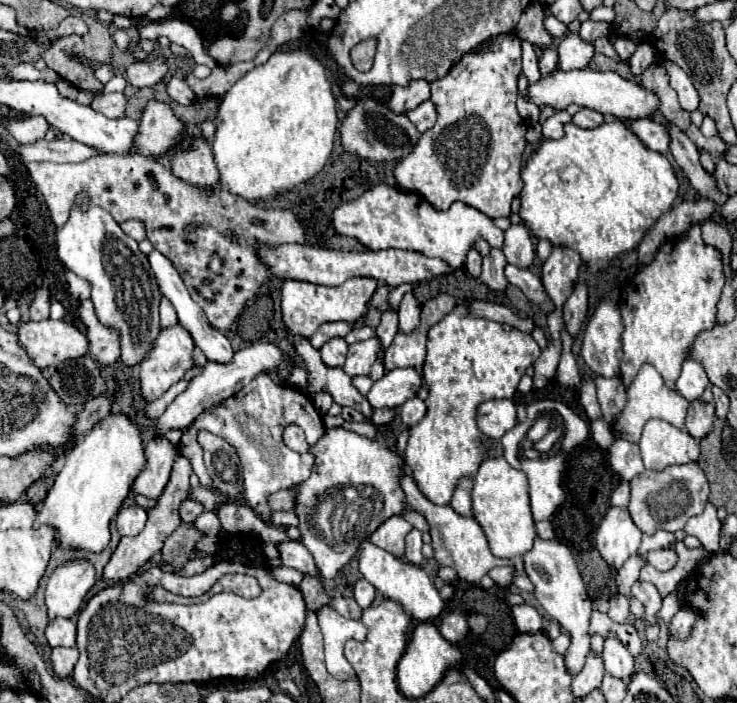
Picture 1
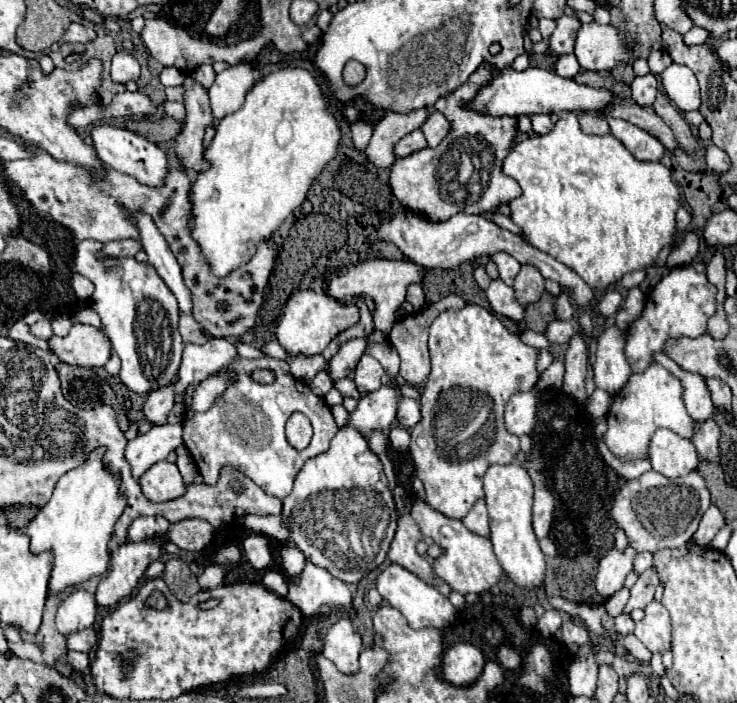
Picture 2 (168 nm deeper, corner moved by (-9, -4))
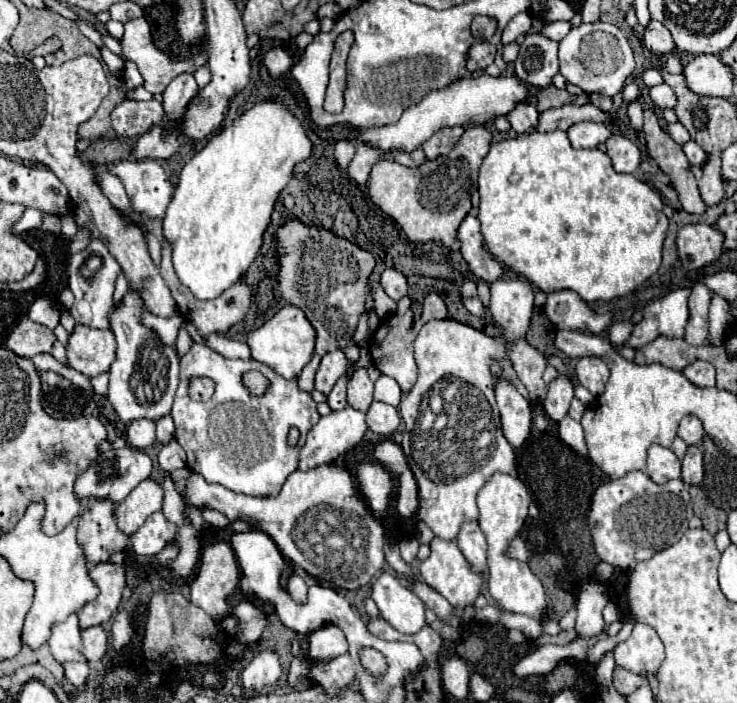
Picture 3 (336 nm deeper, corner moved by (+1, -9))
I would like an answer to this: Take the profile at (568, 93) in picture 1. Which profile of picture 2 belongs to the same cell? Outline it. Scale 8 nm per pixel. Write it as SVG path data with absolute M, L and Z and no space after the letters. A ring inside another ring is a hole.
M528 66L526 70L514 70L514 68L500 70L464 106L496 118L496 116L520 116L520 114L532 116L532 114L550 114L550 112L556 112L556 114L558 112L596 112L612 102L616 102L612 92L588 88L584 84L576 84L570 78L562 78L556 72Z

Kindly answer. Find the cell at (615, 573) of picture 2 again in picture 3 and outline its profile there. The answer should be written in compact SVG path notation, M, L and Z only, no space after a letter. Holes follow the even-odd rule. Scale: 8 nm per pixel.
M598 581L584 583L580 593L578 593L578 619L576 619L576 631L582 637L596 635L600 633L606 623L602 619L602 609L608 603L608 593L606 587L602 587Z

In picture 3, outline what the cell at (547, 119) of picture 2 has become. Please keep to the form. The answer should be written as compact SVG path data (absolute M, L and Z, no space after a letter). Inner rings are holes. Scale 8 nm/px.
M520 103L508 115L508 121L518 135L526 135L530 129L534 129L534 125L538 125L538 117L540 113L538 109L534 109L534 103Z

